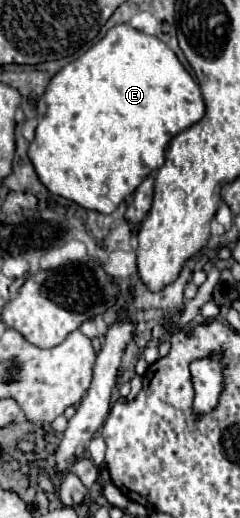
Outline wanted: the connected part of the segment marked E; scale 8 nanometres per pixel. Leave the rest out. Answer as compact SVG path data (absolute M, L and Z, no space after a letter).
M118 24L88 52L52 76L36 110L40 124L28 156L40 182L52 194L68 198L82 208L110 214L148 174L164 164L168 142L204 116L204 100L198 84L162 40L142 34L128 24Z

